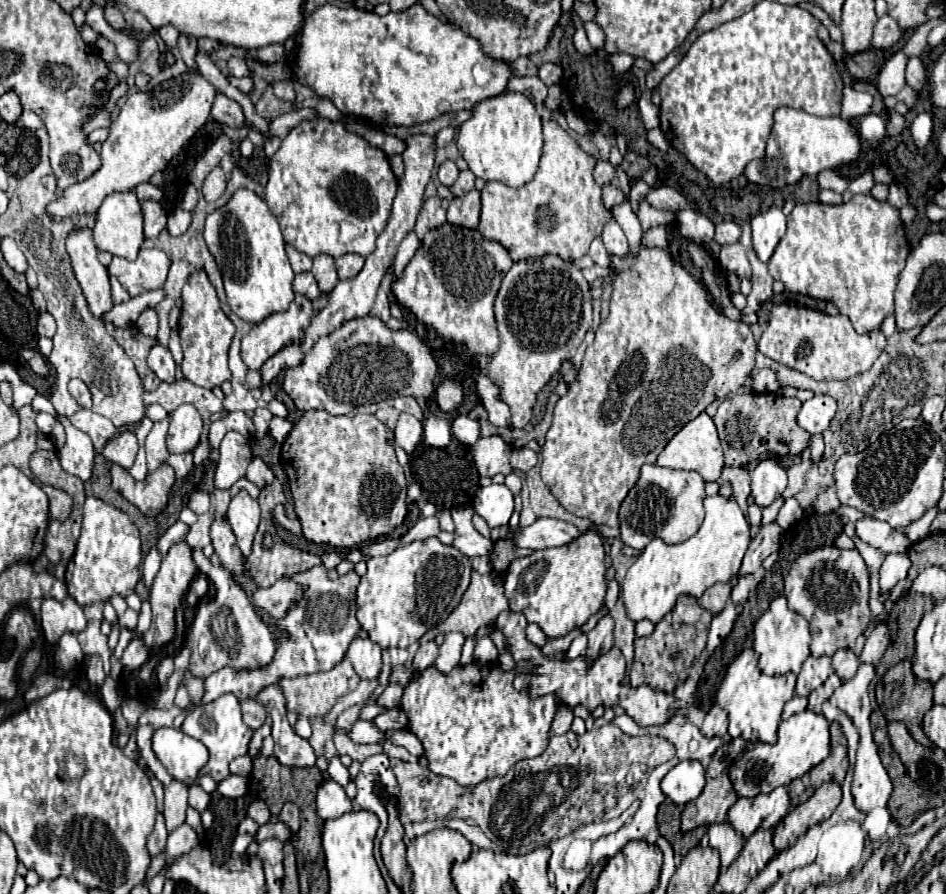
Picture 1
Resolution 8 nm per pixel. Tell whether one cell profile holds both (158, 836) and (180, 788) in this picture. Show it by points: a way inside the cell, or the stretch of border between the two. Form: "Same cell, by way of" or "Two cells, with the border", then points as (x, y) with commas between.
Two cells, with the border (163, 801), (162, 814), (164, 815), (164, 822), (168, 834)

